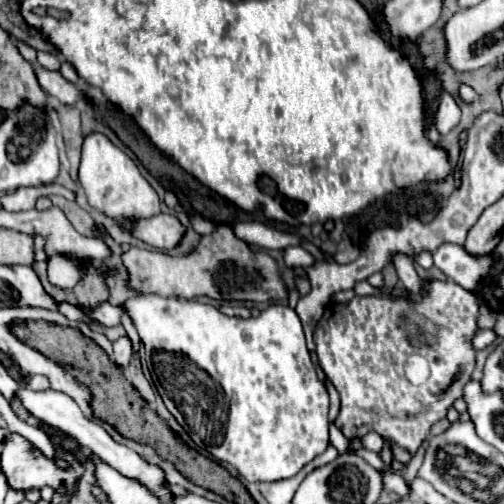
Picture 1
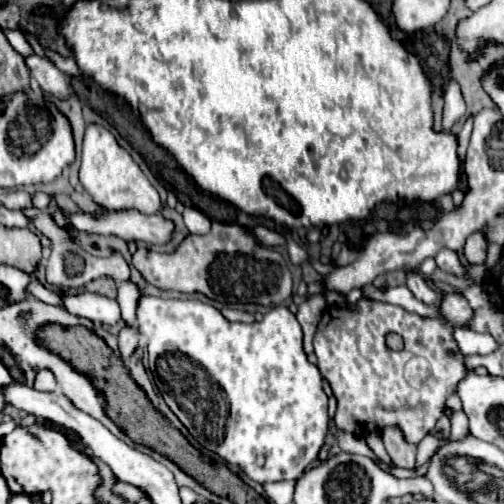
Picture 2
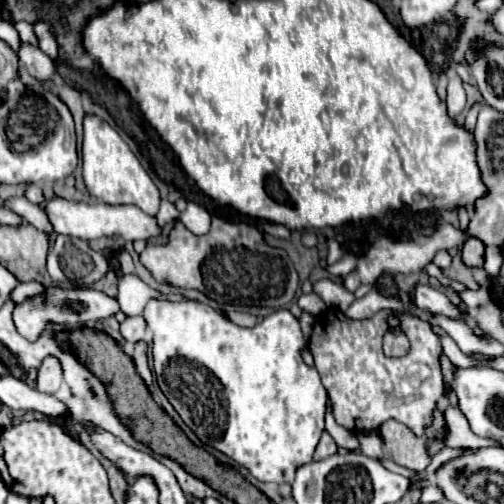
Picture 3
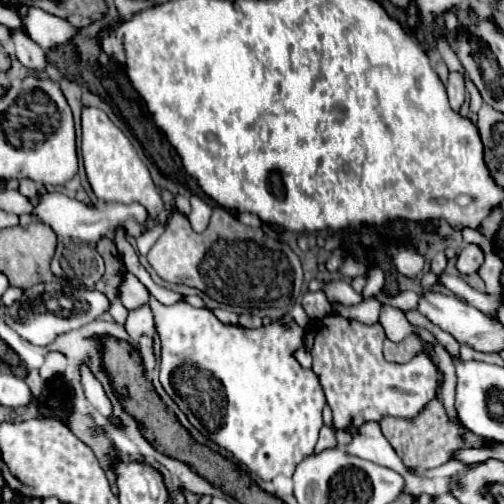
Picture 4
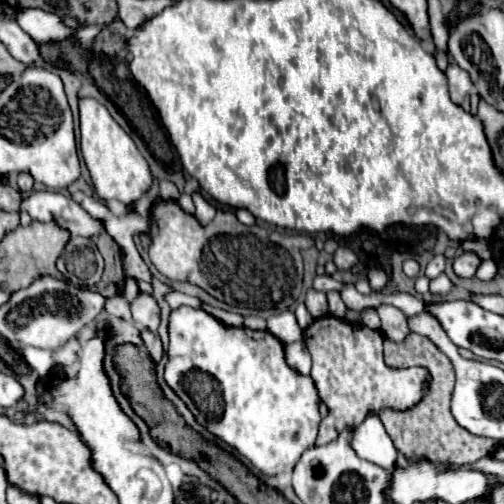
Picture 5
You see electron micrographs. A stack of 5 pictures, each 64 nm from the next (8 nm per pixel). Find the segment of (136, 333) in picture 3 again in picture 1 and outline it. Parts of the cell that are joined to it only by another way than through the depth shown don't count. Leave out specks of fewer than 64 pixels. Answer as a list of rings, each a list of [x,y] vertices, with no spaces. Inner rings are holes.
[[[122,336],[114,342],[114,362],[118,366],[126,366],[132,358],[132,340],[128,336]]]

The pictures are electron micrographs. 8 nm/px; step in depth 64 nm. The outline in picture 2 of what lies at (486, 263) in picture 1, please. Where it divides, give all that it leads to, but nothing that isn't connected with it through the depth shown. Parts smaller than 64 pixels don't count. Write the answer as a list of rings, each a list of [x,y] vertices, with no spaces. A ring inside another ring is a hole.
[[[442,248],[438,254],[436,254],[436,264],[440,270],[446,270],[446,272],[460,272],[460,276],[464,274],[464,266],[460,264],[458,260],[458,254],[454,250],[448,250],[448,248]]]

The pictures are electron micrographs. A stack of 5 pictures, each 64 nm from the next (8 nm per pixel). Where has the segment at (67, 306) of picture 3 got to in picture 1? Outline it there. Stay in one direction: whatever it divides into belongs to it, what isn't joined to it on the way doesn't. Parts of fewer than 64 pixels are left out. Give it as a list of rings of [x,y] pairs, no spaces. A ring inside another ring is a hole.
[[[102,302],[94,308],[82,308],[88,318],[94,322],[100,322],[102,326],[116,326],[120,324],[120,306],[114,306],[110,302]]]

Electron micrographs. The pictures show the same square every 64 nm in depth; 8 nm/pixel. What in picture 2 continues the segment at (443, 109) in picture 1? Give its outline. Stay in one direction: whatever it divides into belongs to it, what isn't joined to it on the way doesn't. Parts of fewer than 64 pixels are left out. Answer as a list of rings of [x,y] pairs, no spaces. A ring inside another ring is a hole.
[[[450,80],[444,90],[444,112],[442,112],[442,128],[450,130],[458,118],[466,114],[466,102],[462,90],[456,80]]]

